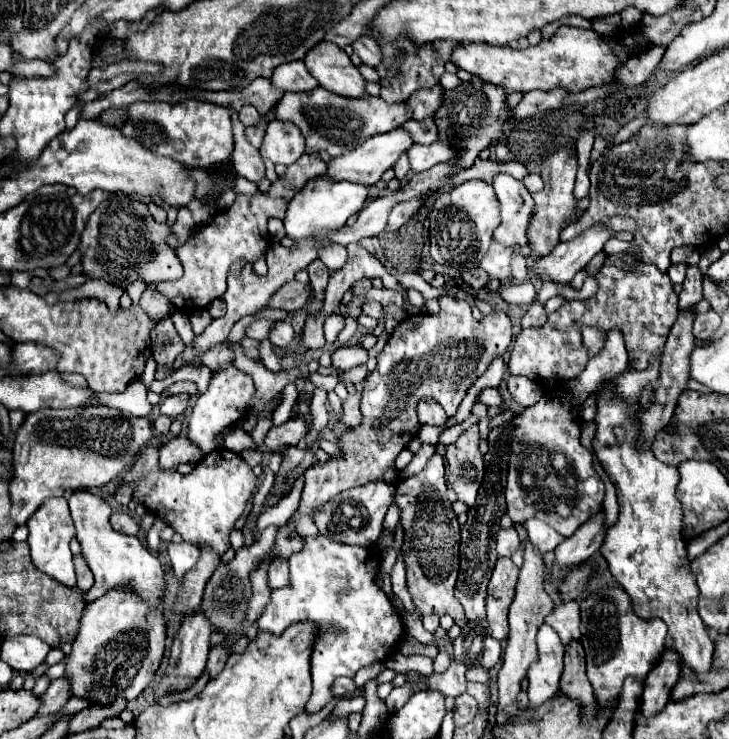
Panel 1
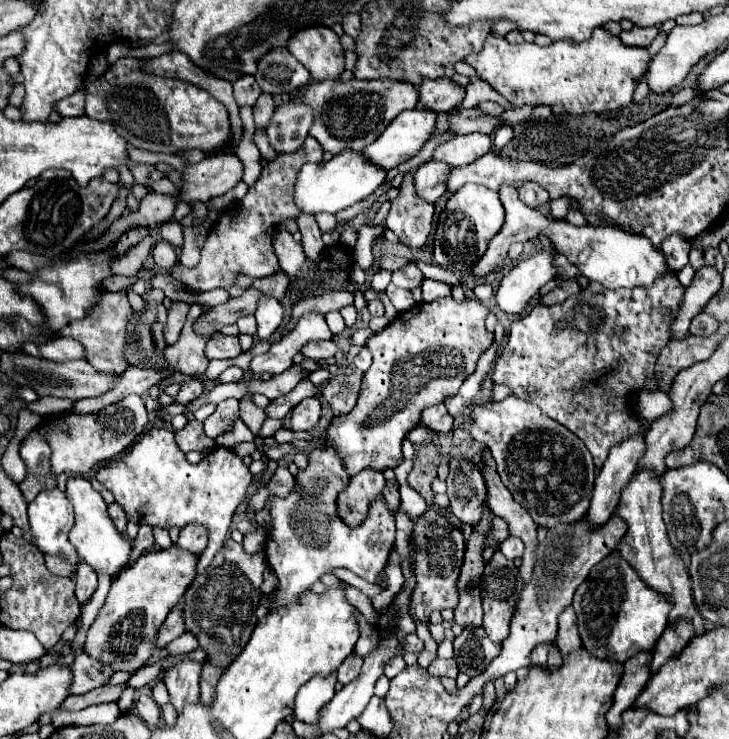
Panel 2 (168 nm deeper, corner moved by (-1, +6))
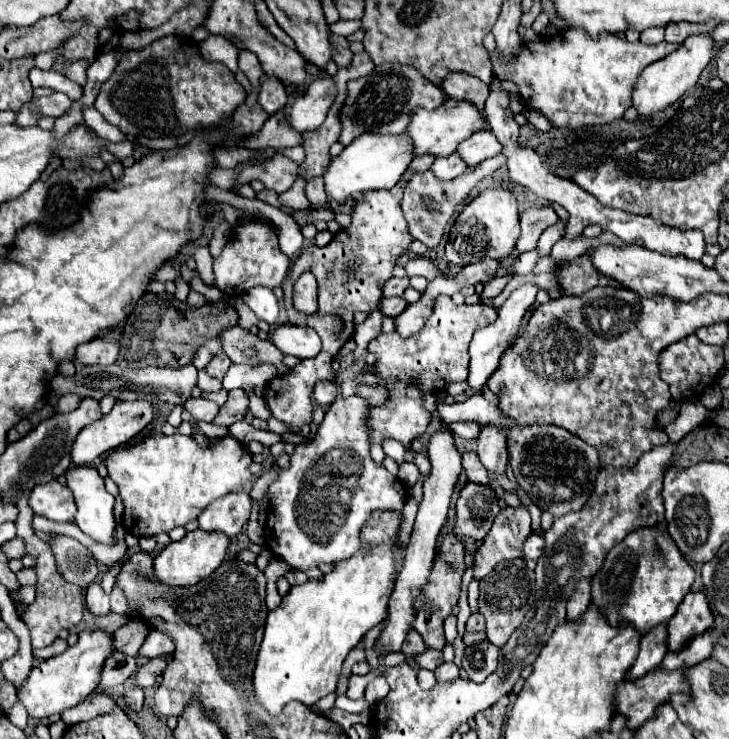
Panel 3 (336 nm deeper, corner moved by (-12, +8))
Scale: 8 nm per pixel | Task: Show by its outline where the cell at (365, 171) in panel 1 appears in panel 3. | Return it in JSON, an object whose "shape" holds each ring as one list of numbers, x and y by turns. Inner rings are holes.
{"shape":[[446,100,440,108,428,112,428,110,418,110,412,116,412,122,406,130,406,134,412,138,414,144,414,156,422,156,422,154,432,154,432,156,450,156,452,152,456,152,458,144,464,138,470,138,472,134,484,130,486,122,484,116,480,114,480,110,476,106,472,106,472,102,460,102,460,100]]}

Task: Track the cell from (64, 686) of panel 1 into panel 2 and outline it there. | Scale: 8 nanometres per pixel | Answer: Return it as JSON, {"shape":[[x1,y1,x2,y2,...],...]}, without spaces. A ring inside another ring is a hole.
{"shape":[[71,642,71,648,75,652,75,660,71,664,71,672,73,672,73,682,69,686,71,696,85,694,93,688,99,688,111,678,113,670,109,666,101,664,99,660,89,658,85,652,81,652,79,642]]}

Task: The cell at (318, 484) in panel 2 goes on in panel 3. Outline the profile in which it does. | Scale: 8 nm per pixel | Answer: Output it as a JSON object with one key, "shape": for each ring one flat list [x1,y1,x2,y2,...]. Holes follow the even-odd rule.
{"shape":[[338,396,330,408,322,424,318,426,314,438,310,442,302,442,294,446,294,454,290,456,290,468,280,468,278,478,270,484,270,508,266,522,266,546,272,550,276,558,286,560,292,568,304,570,312,568,318,562,332,564,336,560,350,558,356,550,366,548,360,542,360,528,368,520,368,516,376,510,396,510,404,508,406,488,404,484,390,474,384,466,376,466,370,458,370,442,368,442,368,410,372,406,362,396,342,398]]}

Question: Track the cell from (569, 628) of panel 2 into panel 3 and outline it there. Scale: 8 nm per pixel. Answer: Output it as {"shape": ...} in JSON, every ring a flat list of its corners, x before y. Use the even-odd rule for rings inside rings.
{"shape":[[582,578,576,584,574,594,568,598,566,602,566,610,568,610,568,620,578,620,580,614,588,608,590,604,590,578]]}

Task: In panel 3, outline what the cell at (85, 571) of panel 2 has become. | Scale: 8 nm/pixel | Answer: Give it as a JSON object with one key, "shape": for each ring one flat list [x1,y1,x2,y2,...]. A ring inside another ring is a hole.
{"shape":[[90,584,86,588,84,606,94,616,106,616,106,614,110,614,110,600,108,600,108,596,104,594,104,590,98,584]]}

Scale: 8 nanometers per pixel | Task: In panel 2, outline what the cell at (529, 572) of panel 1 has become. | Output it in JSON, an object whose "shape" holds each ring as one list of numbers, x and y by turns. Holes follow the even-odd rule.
{"shape":[[483,450,483,462,487,464,485,482,487,482,487,490,489,490,489,508,493,510,495,516,499,516,501,520,507,522,509,534,521,538,525,544,525,554,521,558,523,564,519,568,519,574,521,574,523,582,527,584,533,578,533,568,535,568,535,560,537,560,537,524,531,520,531,516,525,512,525,508,521,508,513,500,513,496,505,488,505,484,501,484,501,478,497,476,495,462,491,460,489,450]]}

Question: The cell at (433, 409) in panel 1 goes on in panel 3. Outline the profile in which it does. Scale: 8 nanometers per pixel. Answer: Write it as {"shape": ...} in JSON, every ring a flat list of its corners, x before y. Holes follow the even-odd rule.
{"shape":[[456,422,456,424,448,424,446,428,460,438,474,440,474,438,478,438,478,432,482,426,480,426,480,422]]}

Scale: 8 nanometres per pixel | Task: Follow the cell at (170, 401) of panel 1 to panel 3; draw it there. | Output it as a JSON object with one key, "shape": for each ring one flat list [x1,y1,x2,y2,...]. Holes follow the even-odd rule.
{"shape":[[220,352,220,354,216,354,216,356,208,362,206,372,208,372,210,376,214,376,214,378,222,380,222,378,224,378,224,374,228,372,230,364,232,364,232,362,230,362,230,358,228,358,224,352]]}

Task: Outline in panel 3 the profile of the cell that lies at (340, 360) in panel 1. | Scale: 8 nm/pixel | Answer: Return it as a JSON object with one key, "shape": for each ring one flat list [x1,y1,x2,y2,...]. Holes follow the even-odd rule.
{"shape":[[292,324,278,326,270,334,270,342,282,354,290,354,290,356,296,356,300,360,314,358,322,350,320,336,314,330,302,328,302,326,292,326]]}

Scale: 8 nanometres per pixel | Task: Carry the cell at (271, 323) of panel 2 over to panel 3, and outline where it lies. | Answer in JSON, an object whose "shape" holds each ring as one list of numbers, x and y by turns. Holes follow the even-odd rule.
{"shape":[[256,286,252,290,248,290,244,294,244,302,252,308,252,312,256,312,256,316,268,324,274,324,280,312,280,302,276,300,276,296,262,286]]}

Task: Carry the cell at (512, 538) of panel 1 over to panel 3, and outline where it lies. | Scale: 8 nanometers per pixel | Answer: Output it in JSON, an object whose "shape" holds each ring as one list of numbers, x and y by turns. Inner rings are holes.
{"shape":[[532,534,524,544,524,558,538,560,542,556,542,552,544,552,544,536]]}

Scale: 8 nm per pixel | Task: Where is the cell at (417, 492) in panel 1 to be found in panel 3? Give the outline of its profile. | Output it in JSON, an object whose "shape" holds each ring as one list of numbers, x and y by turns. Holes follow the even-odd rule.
{"shape":[[448,534,442,542,442,548,436,556,428,586,424,586,424,594,420,594,420,602,416,602,416,622,412,622,414,630,422,636,424,644,434,650,442,650,446,646,444,638,444,620,450,616,452,608,458,604,460,598,460,578,462,572,466,570,464,566,464,544,458,546,458,538,454,534]]}

